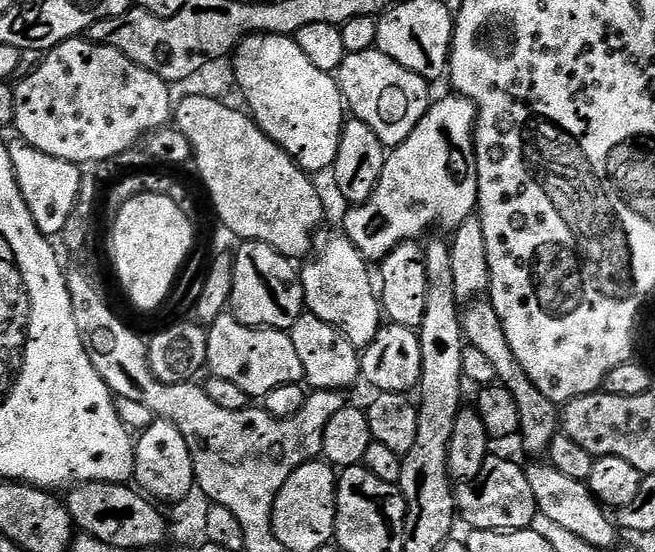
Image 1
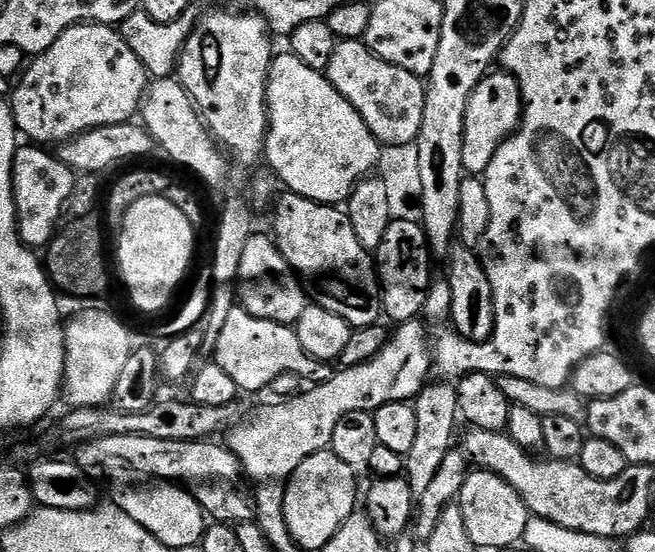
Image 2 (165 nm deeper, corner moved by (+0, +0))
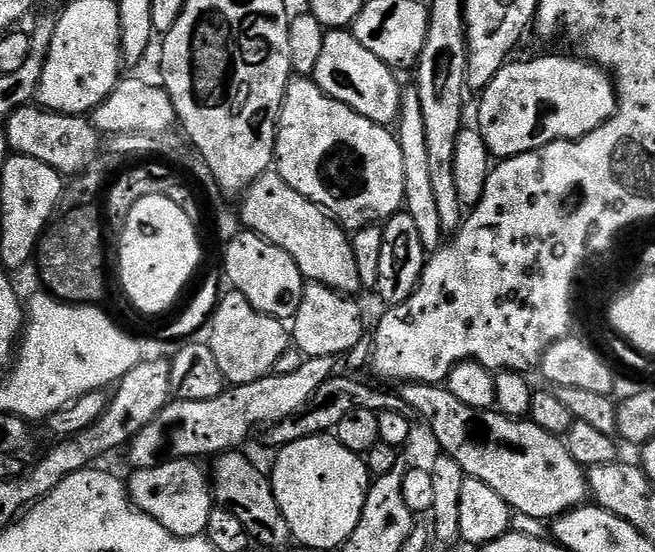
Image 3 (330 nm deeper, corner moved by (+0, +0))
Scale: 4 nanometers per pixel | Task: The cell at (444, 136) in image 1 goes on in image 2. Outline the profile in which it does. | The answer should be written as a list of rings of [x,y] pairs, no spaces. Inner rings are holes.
[[[503,70],[493,71],[485,76],[466,102],[464,118],[464,171],[468,174],[482,174],[490,166],[498,146],[504,139],[520,127],[522,101],[520,87],[510,73]]]

